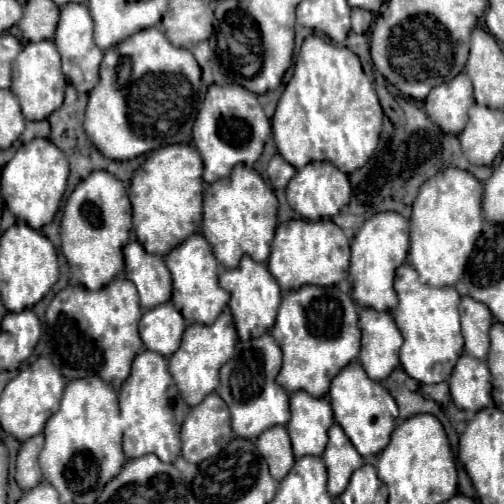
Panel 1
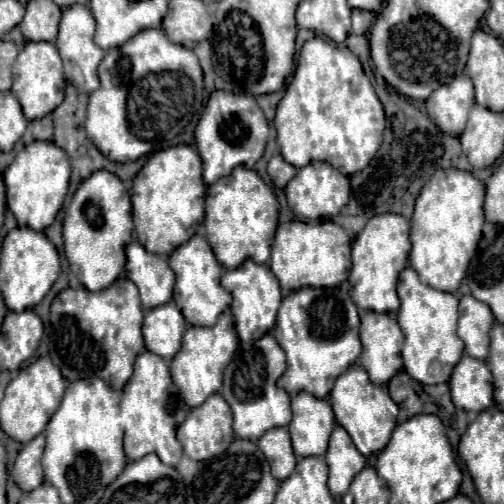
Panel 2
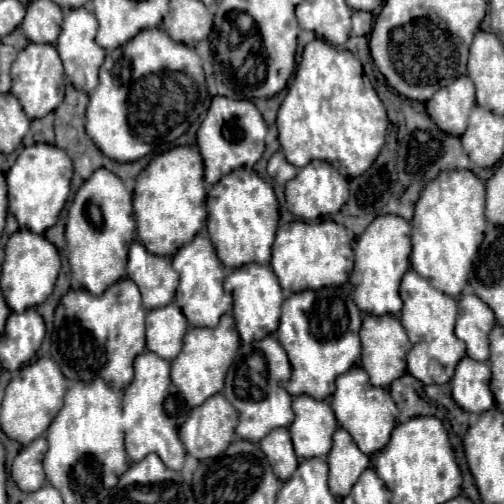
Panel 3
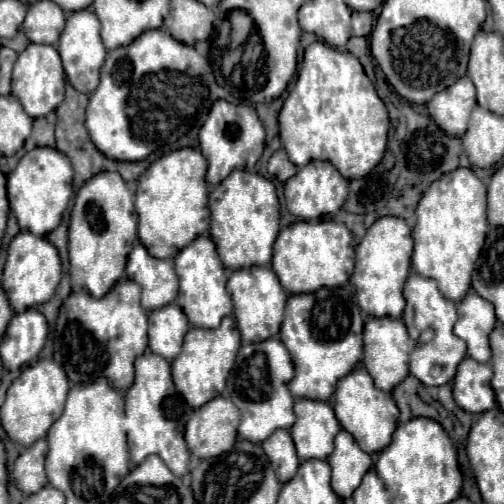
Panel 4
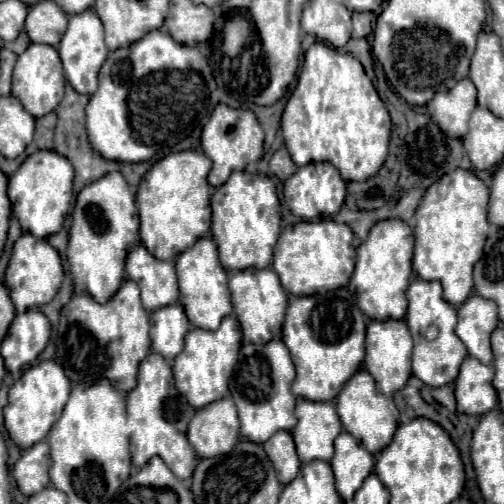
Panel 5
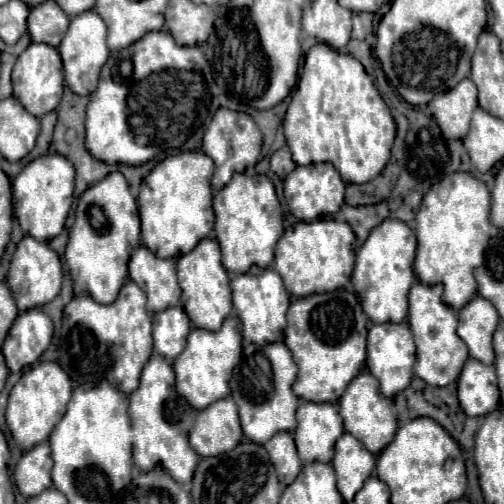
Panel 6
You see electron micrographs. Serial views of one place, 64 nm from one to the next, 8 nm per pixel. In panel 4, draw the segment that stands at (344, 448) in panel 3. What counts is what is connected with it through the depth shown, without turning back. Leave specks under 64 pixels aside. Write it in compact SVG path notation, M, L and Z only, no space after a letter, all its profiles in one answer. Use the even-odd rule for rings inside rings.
M342 430L334 440L334 452L328 458L328 464L332 466L332 488L346 500L360 486L364 472L372 468L372 458Z

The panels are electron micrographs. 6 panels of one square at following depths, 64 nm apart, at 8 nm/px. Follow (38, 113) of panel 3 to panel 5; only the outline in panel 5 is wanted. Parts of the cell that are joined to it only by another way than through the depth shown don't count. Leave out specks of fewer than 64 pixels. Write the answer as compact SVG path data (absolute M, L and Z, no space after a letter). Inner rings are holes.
M30 44L18 56L18 62L16 62L14 74L12 74L12 96L16 96L34 118L52 112L60 104L60 100L64 96L64 86L66 86L66 80L64 80L62 62L60 62L58 50L54 46Z

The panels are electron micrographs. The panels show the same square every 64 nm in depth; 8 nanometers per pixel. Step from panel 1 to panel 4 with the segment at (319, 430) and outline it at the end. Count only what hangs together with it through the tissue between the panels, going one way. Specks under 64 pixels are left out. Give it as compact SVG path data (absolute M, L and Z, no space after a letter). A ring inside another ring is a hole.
M300 398L294 404L296 424L290 434L296 444L296 452L300 460L312 458L328 458L334 448L336 432L340 432L340 424L332 412L328 402Z

